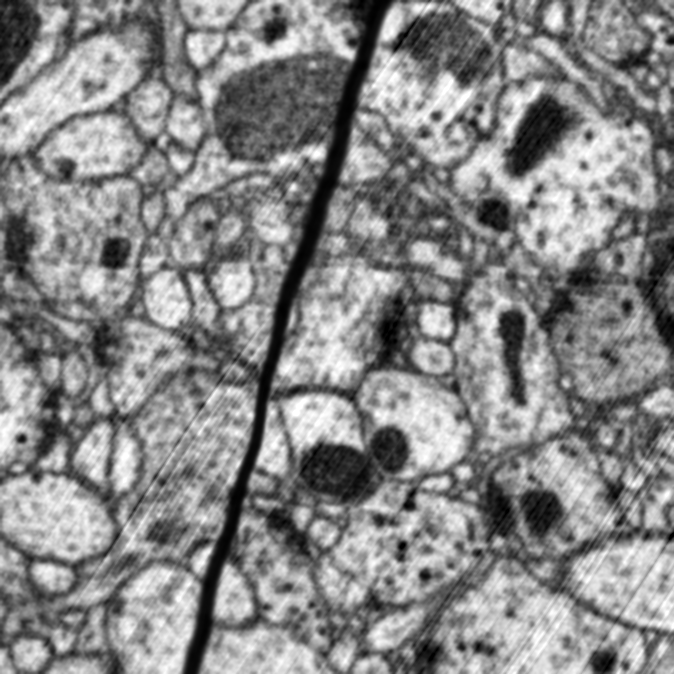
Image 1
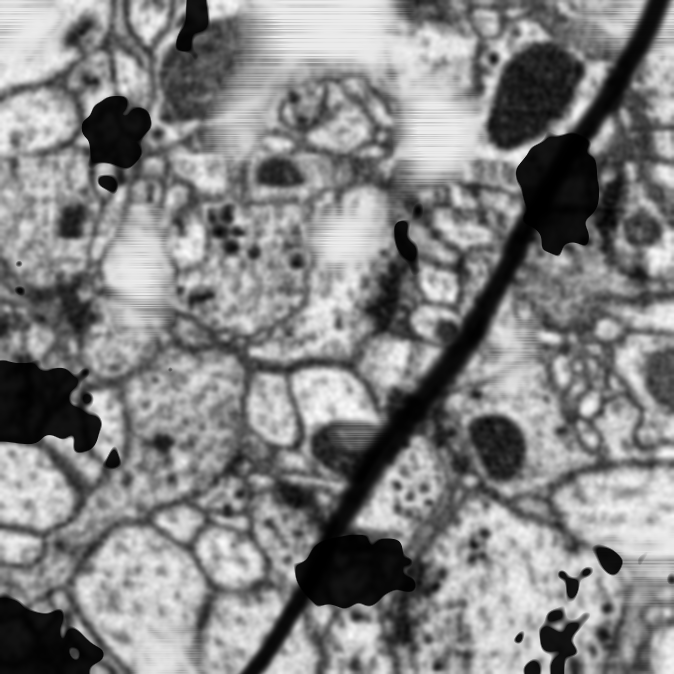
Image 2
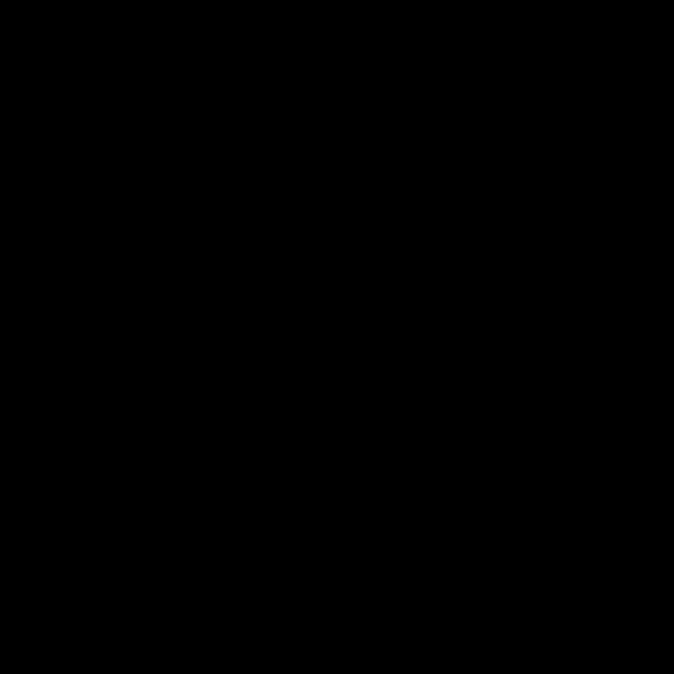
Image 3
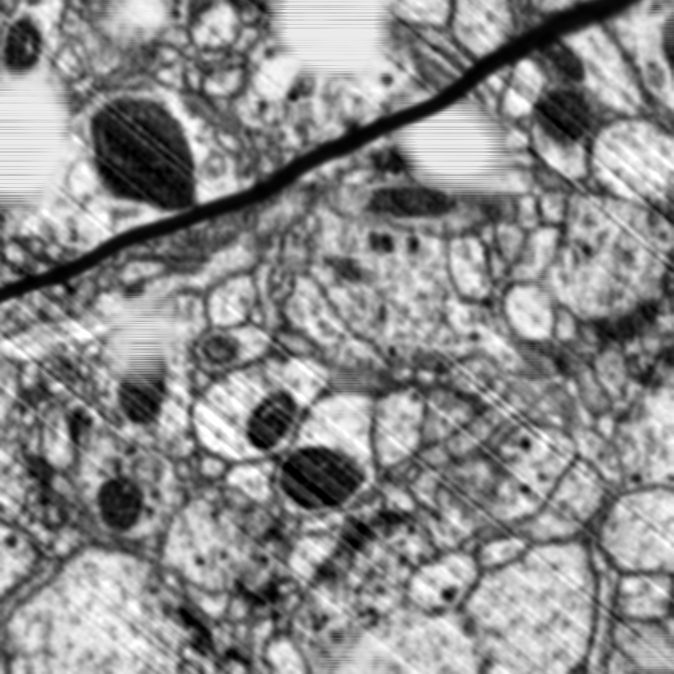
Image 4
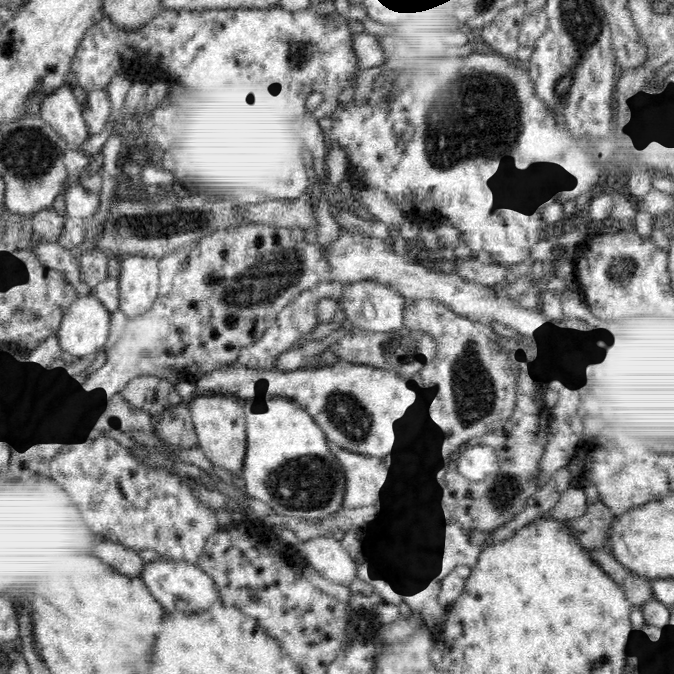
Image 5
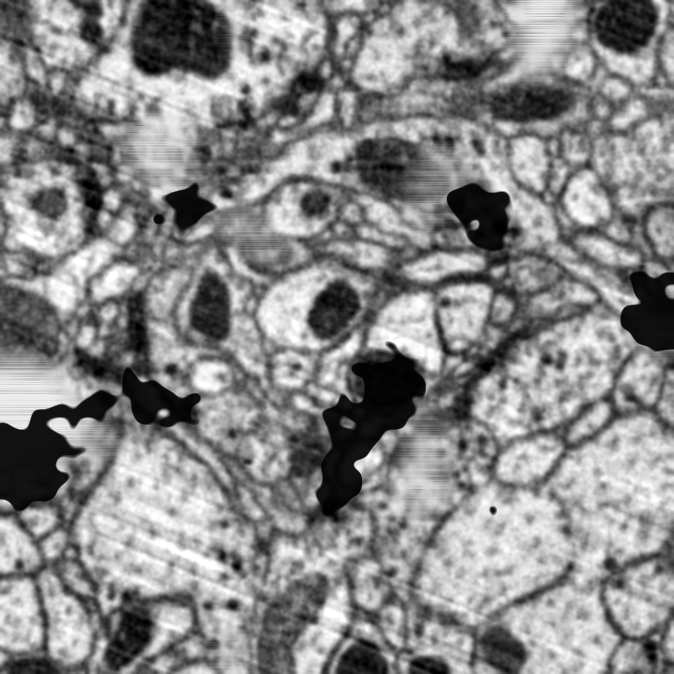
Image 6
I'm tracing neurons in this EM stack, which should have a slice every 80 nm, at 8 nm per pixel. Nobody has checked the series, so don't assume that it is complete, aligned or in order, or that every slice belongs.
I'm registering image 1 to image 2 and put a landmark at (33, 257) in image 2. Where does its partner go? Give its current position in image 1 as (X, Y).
(74, 287)

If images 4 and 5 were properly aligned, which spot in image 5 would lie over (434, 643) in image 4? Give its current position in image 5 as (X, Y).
(204, 650)

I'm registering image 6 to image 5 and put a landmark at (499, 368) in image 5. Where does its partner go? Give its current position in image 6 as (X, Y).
(177, 283)

